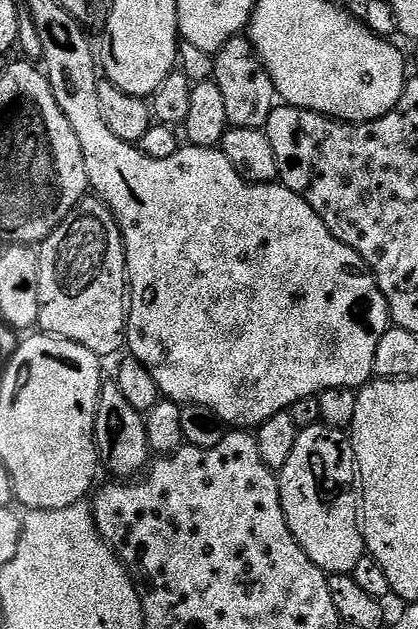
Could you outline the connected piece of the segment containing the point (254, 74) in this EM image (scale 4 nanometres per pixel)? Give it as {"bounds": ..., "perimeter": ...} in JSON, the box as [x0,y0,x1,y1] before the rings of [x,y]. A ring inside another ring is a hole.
{"bounds":[212,35,279,130],"perimeter":[[[239,35],[228,39],[228,43],[224,43],[224,47],[214,57],[212,79],[220,87],[220,92],[224,94],[224,107],[228,110],[228,119],[233,128],[248,127],[265,130],[279,96],[249,36]]]}

